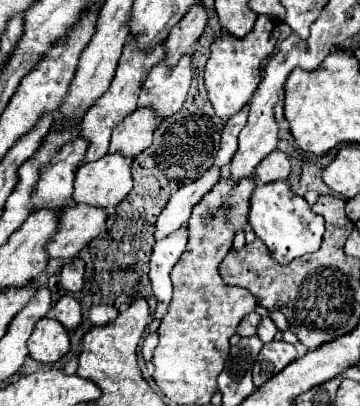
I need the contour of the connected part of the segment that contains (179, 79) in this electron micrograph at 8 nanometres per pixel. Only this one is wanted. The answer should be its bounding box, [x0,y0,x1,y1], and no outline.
[137,56,193,120]

